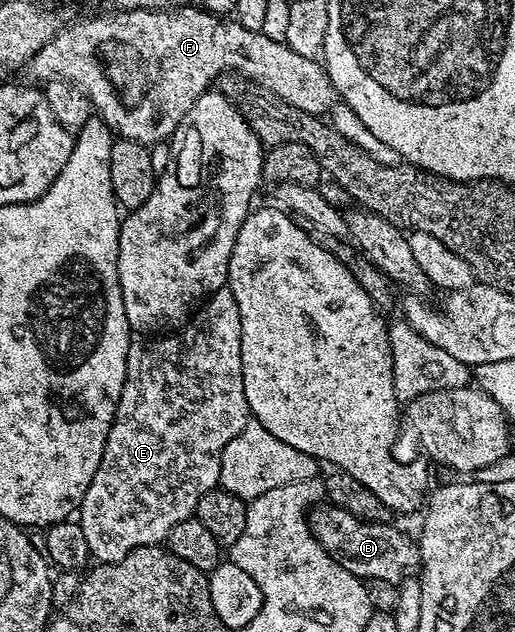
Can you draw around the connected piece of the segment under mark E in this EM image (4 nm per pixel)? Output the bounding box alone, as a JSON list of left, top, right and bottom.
[77,286,249,564]

